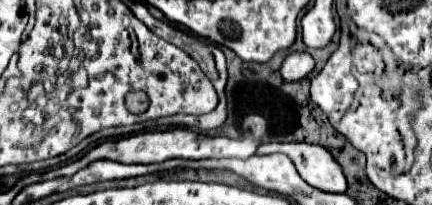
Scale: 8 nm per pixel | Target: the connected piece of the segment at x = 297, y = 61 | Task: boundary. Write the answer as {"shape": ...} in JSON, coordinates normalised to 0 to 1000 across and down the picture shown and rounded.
{"shape":[[[674,254],[660,273],[650,312],[650,371],[664,400],[683,400],[683,390],[706,380],[725,341],[725,322],[729,302],[715,254]]]}

